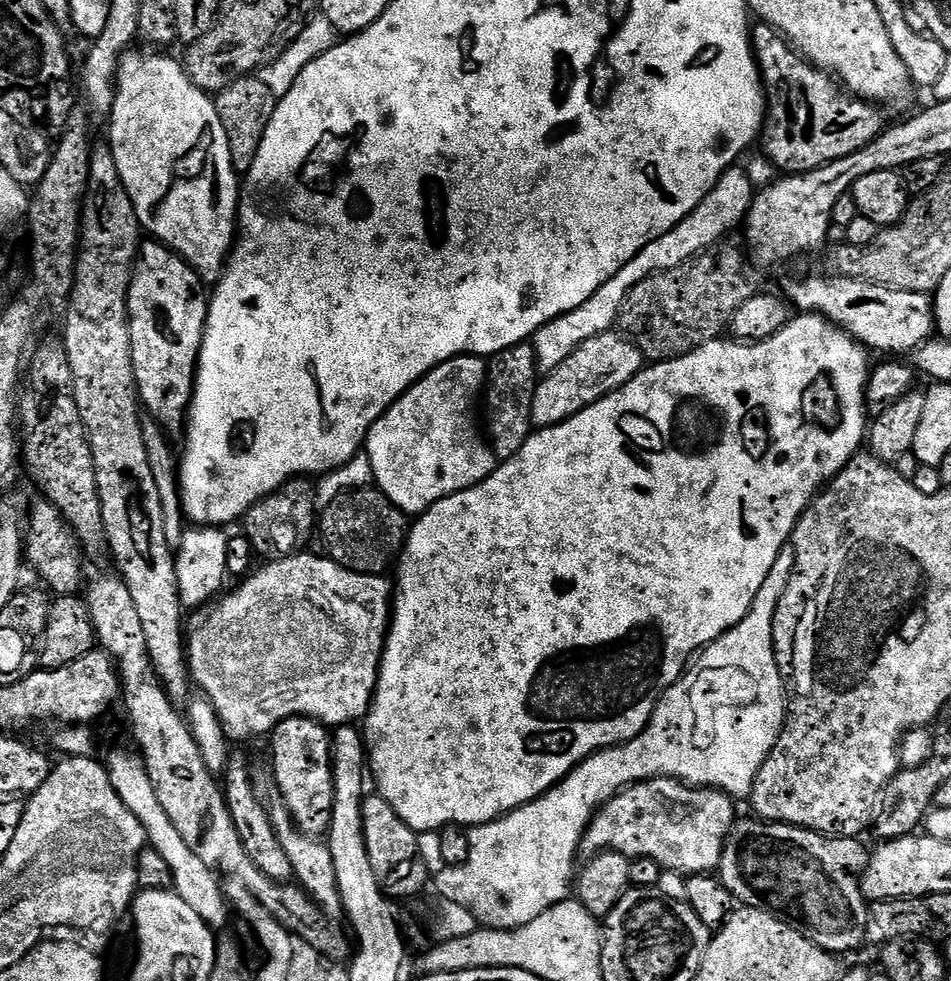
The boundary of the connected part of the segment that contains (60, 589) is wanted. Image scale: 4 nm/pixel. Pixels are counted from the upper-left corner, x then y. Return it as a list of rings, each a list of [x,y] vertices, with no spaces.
[[[43,498],[37,500],[32,520],[30,516],[26,524],[24,560],[27,567],[36,571],[41,581],[45,580],[53,588],[56,596],[75,596],[81,591],[82,581],[85,579],[84,568],[80,565],[80,556],[82,557],[80,541],[76,539],[76,533],[64,520],[64,515],[49,500]]]

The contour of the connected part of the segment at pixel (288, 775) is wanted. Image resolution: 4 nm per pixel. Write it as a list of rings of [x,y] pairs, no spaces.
[[[309,716],[286,718],[270,734],[272,764],[280,799],[288,807],[292,821],[308,836],[320,838],[330,826],[334,806],[334,774],[332,773],[332,732]]]

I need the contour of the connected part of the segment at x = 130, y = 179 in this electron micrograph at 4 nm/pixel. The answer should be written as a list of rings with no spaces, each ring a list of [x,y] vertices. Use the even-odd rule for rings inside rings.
[[[125,52],[116,71],[116,96],[112,100],[110,119],[112,125],[108,128],[107,139],[114,154],[114,162],[118,166],[118,174],[134,202],[136,216],[140,220],[140,227],[151,239],[165,244],[167,248],[177,252],[182,259],[193,268],[205,285],[214,286],[224,275],[224,265],[232,255],[232,246],[236,243],[238,235],[238,217],[240,215],[240,189],[241,181],[232,165],[230,158],[230,142],[226,142],[226,130],[222,130],[222,118],[218,118],[215,99],[201,88],[192,85],[192,79],[184,70],[184,65],[179,59],[171,60],[168,56],[155,56],[152,52]]]

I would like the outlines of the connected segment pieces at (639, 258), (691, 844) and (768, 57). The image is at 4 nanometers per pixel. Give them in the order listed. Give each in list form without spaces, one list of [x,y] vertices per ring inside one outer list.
[[[740,166],[727,168],[722,178],[718,178],[718,182],[710,190],[710,194],[706,194],[706,198],[702,198],[702,202],[698,202],[698,206],[690,215],[682,218],[682,222],[678,222],[674,230],[662,234],[654,242],[646,245],[633,260],[622,266],[622,270],[618,270],[618,274],[614,274],[614,278],[610,278],[610,282],[598,286],[598,290],[594,290],[594,294],[590,294],[590,298],[586,298],[586,302],[582,302],[578,310],[570,310],[546,322],[546,326],[537,330],[530,341],[536,351],[537,373],[547,374],[558,370],[558,366],[562,366],[562,362],[566,362],[566,358],[570,358],[570,354],[574,354],[574,350],[582,346],[582,342],[590,342],[590,338],[598,334],[613,331],[620,318],[622,302],[634,285],[656,272],[665,272],[674,266],[682,266],[682,262],[721,243],[731,228],[737,229],[743,223],[753,199],[754,187],[747,171]]]
[[[664,776],[656,780],[643,780],[641,784],[631,784],[624,788],[614,799],[600,807],[600,811],[592,817],[591,824],[584,831],[579,851],[584,854],[617,852],[634,860],[650,858],[658,862],[661,869],[681,872],[686,878],[712,874],[719,869],[724,840],[738,819],[738,813],[732,804],[735,804],[733,797],[716,788],[693,788],[680,780],[667,780]]]
[[[760,22],[751,29],[752,52],[756,55],[756,65],[760,68],[760,78],[764,85],[764,127],[762,129],[763,155],[784,174],[803,174],[826,166],[846,154],[854,154],[864,146],[874,142],[886,128],[880,117],[881,109],[871,102],[853,98],[829,73],[809,64],[775,28]]]

